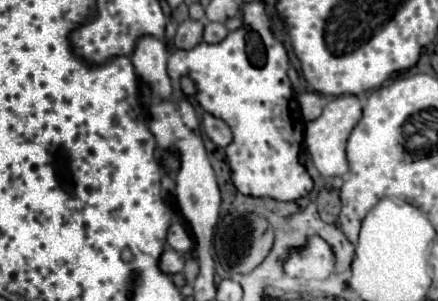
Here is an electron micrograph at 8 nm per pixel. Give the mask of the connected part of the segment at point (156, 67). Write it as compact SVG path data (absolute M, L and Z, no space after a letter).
M142 35L136 41L136 47L130 55L136 73L146 81L156 95L162 99L170 97L172 85L170 77L166 73L166 61L168 61L168 49L162 39L152 37L152 35Z

